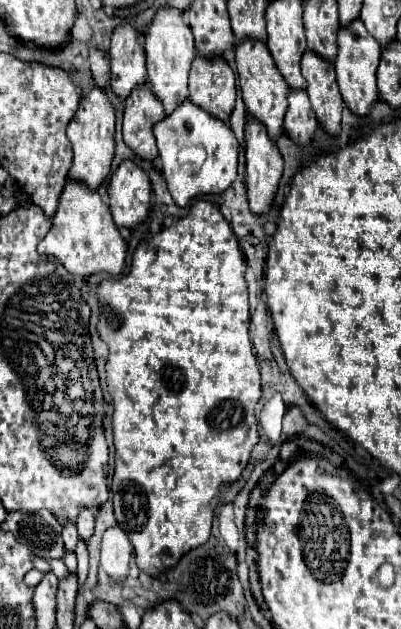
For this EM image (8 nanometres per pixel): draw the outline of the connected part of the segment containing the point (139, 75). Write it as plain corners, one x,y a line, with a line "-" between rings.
119,25
111,37
111,87
125,99
135,85
145,83
143,35
131,25

